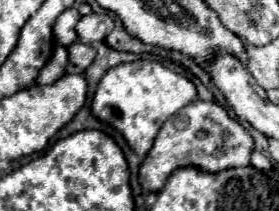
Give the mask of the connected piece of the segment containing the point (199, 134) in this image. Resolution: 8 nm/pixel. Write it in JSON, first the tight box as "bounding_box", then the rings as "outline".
{"bounding_box":[138,100,254,192],"outline":[[[194,100],[162,124],[150,152],[140,164],[138,182],[142,190],[158,192],[176,168],[194,166],[200,172],[214,174],[228,168],[248,166],[252,150],[254,150],[254,140],[248,134],[248,130],[238,120],[230,118],[220,104]]]}

